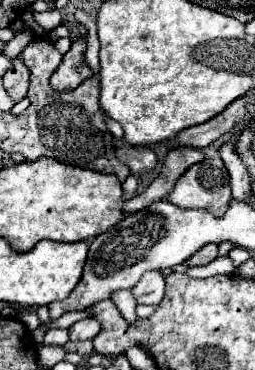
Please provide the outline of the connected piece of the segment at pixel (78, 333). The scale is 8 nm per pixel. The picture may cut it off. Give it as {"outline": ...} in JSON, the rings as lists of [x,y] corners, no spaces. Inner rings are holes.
{"outline":[[[93,317],[81,319],[81,321],[77,321],[77,323],[73,323],[73,325],[69,327],[69,339],[73,339],[73,341],[93,339],[93,337],[99,333],[99,329],[101,329],[101,325],[99,325],[99,321],[95,321]]]}

